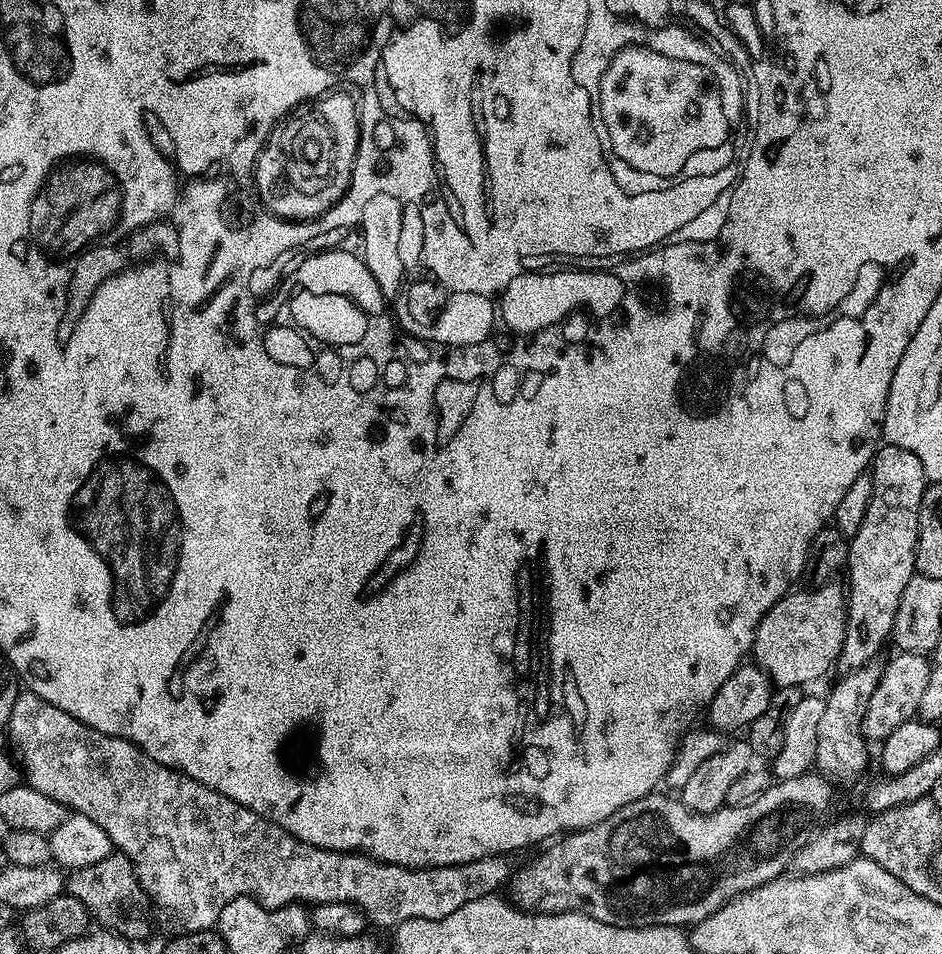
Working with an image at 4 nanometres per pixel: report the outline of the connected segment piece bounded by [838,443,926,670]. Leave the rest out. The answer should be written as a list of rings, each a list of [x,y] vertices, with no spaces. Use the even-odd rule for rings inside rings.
[[[885,443],[877,447],[870,471],[870,506],[866,506],[866,519],[862,521],[858,534],[850,537],[848,546],[846,638],[838,661],[839,667],[844,670],[871,663],[880,647],[889,643],[902,590],[906,590],[906,582],[917,575],[918,518],[926,487],[922,462],[918,462],[910,450]]]

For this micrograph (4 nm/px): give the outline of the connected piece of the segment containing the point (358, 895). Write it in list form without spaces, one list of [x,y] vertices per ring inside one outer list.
[[[27,690],[17,691],[14,710],[10,710],[6,731],[8,731],[9,738],[12,739],[13,750],[11,749],[11,751],[22,769],[22,776],[28,787],[46,794],[48,798],[54,798],[54,802],[64,805],[65,809],[72,812],[81,812],[86,814],[86,818],[98,822],[98,826],[102,826],[102,830],[106,830],[106,834],[112,840],[113,849],[123,852],[126,858],[130,858],[138,882],[146,890],[149,901],[156,907],[154,912],[155,923],[159,927],[161,924],[168,931],[167,935],[169,937],[184,936],[188,932],[207,932],[215,929],[216,919],[222,914],[222,906],[226,906],[226,902],[230,902],[236,896],[251,896],[252,899],[259,900],[263,908],[281,908],[287,904],[297,902],[303,902],[308,906],[321,904],[322,902],[346,902],[361,908],[365,916],[368,917],[369,925],[375,926],[377,924],[380,928],[395,930],[402,922],[410,922],[414,918],[426,918],[427,920],[446,918],[446,914],[454,914],[454,910],[458,910],[458,906],[466,906],[466,902],[474,902],[474,898],[495,896],[501,891],[500,887],[503,884],[505,887],[514,875],[514,867],[512,868],[511,862],[508,861],[511,859],[504,854],[487,856],[481,860],[455,864],[454,866],[407,868],[397,864],[383,864],[380,860],[373,860],[371,856],[362,856],[355,852],[331,852],[325,848],[315,848],[312,844],[294,839],[286,830],[282,830],[274,822],[262,818],[251,808],[226,798],[221,792],[215,792],[206,786],[202,786],[197,780],[187,776],[185,772],[176,772],[172,768],[154,762],[154,758],[150,758],[143,750],[137,748],[131,740],[123,740],[117,736],[107,736],[98,730],[88,728],[82,722],[70,718],[70,714],[66,714],[66,710],[58,710],[58,706],[50,706],[50,702],[38,698],[38,694]]]

